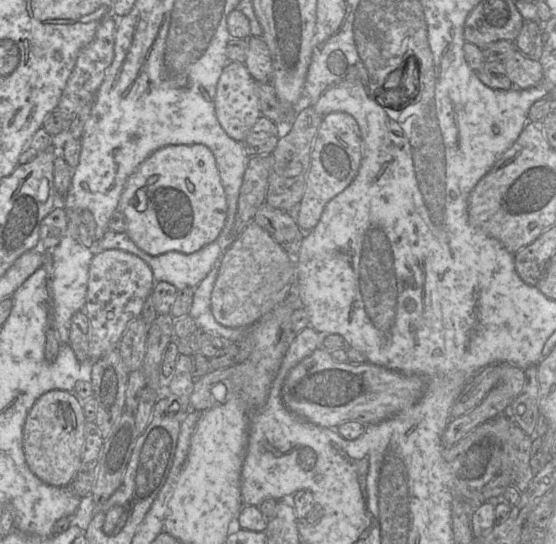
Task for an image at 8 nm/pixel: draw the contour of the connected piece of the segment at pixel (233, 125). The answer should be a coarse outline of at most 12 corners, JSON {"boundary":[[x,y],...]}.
{"boundary":[[230,61],[218,80],[215,114],[243,142],[261,116],[244,63]]}

